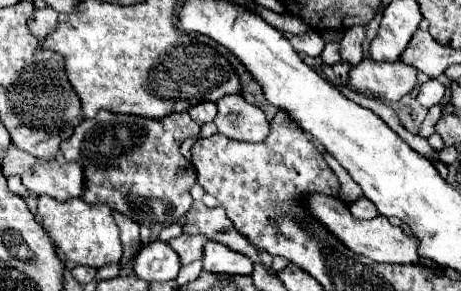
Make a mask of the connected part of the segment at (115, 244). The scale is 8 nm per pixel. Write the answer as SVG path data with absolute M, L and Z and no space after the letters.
M49 195L39 197L39 215L41 223L47 229L49 237L55 241L59 251L63 255L77 263L87 267L105 267L109 263L117 263L123 257L123 245L119 239L119 231L113 219L113 211L107 203L85 203L83 199L69 199L69 201L57 201Z

